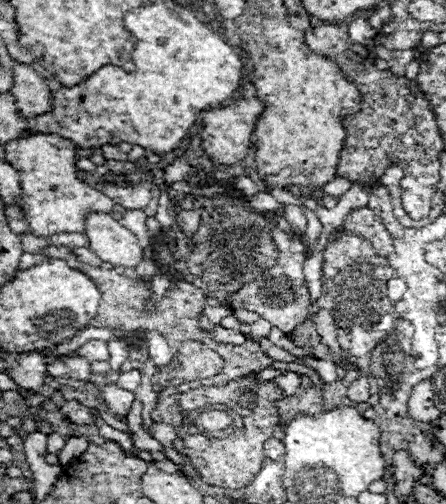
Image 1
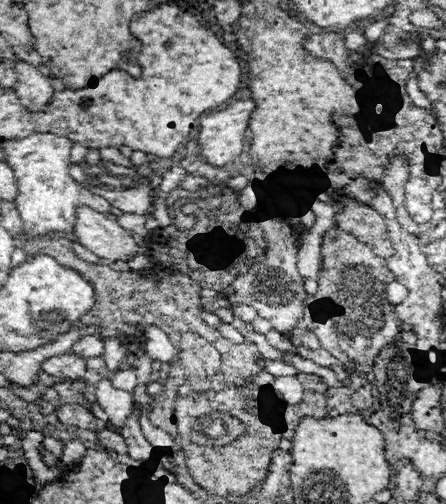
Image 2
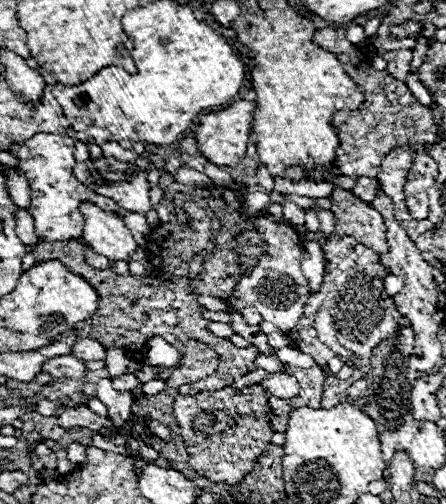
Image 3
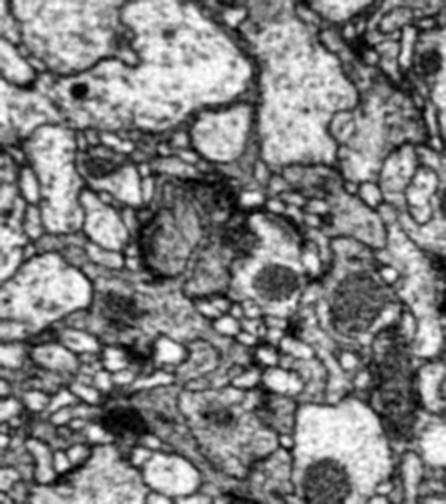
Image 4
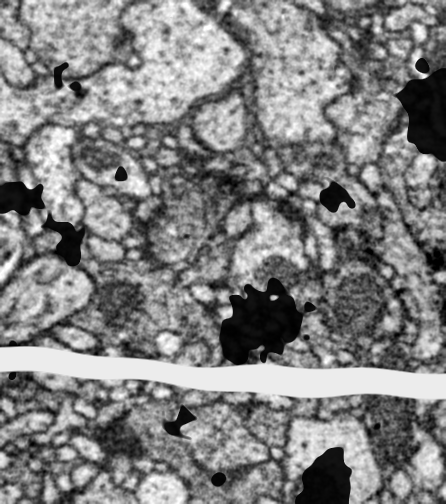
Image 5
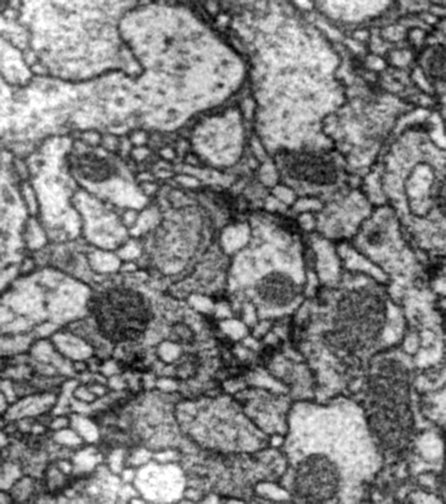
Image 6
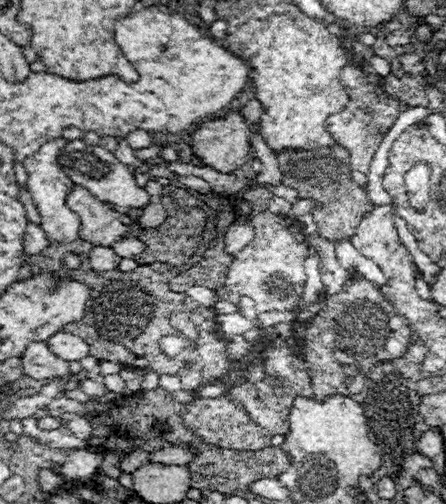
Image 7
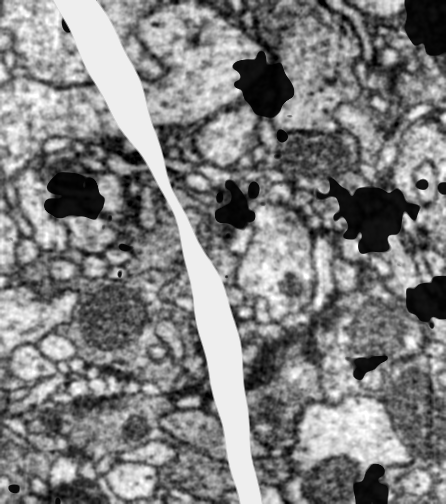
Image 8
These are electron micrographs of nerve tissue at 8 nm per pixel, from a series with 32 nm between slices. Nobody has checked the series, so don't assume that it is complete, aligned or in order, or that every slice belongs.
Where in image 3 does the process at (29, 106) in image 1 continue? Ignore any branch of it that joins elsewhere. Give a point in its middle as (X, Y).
(25, 83)

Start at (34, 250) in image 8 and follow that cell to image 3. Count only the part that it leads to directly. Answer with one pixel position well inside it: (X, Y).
(25, 225)

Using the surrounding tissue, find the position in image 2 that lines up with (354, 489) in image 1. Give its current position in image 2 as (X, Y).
(360, 498)

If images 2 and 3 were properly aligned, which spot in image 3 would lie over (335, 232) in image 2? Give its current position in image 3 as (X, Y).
(338, 236)

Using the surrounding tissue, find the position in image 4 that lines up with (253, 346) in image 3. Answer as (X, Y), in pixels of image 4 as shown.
(255, 340)

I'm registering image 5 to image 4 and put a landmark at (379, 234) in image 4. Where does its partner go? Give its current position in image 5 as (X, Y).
(378, 223)

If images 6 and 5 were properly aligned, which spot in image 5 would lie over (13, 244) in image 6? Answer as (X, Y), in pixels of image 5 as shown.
(14, 231)

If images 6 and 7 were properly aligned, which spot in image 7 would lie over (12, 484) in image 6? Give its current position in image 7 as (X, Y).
(2, 484)

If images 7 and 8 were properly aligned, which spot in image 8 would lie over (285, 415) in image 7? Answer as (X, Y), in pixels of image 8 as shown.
(292, 424)

